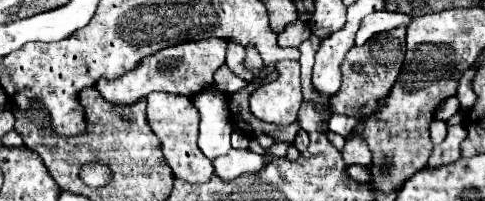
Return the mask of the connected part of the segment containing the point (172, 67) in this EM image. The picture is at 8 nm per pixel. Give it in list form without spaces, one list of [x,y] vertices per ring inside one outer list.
[[[212,37],[212,39],[166,47],[154,53],[154,57],[146,57],[146,61],[142,61],[138,69],[132,69],[130,73],[126,73],[126,77],[118,77],[114,81],[106,81],[106,79],[98,81],[96,89],[112,105],[134,105],[146,99],[154,91],[192,97],[194,93],[200,93],[214,85],[214,73],[226,63],[226,51],[228,51],[226,43],[228,41]]]

